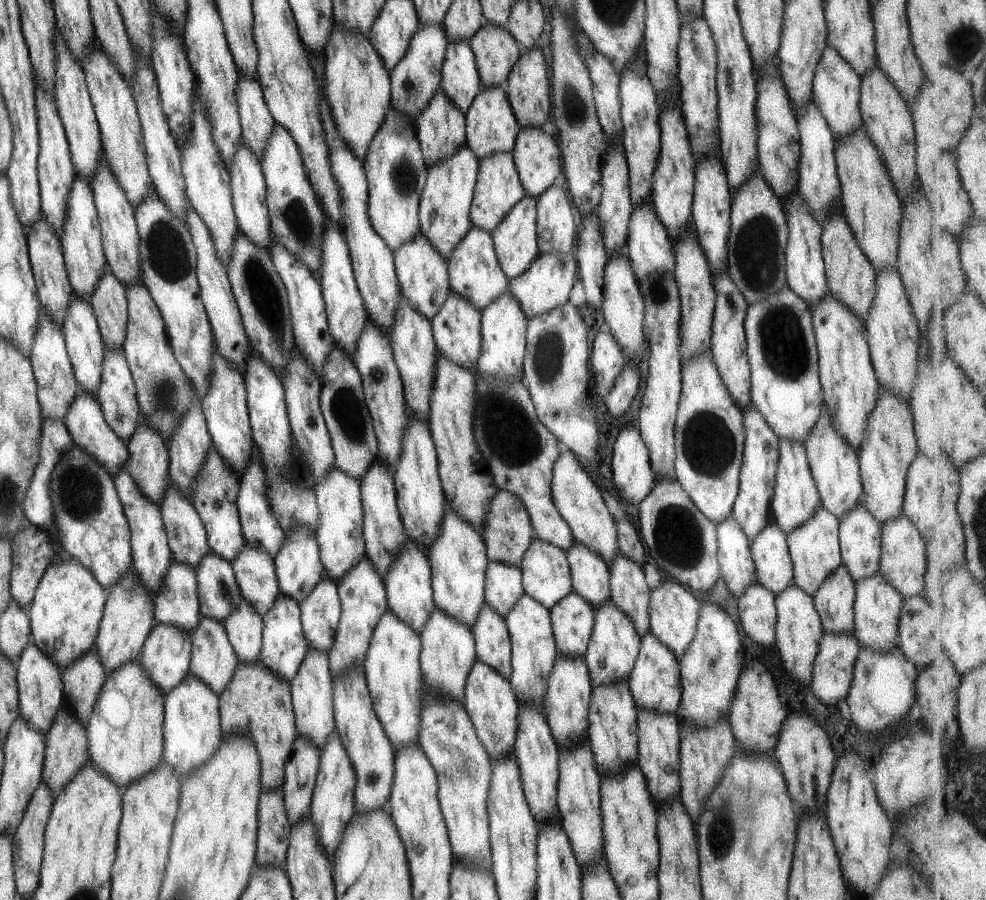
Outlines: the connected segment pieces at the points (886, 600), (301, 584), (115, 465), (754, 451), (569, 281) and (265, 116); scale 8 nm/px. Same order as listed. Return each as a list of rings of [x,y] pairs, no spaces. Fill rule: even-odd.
[[[877,571],[869,578],[854,583],[853,636],[861,648],[869,648],[883,654],[896,647],[897,621],[901,612],[902,598],[887,584]]]
[[[293,526],[289,532],[284,531],[283,544],[277,550],[274,558],[275,576],[279,587],[279,592],[283,596],[291,596],[297,604],[311,592],[311,589],[319,580],[324,578],[324,568],[319,560],[319,551],[316,543],[316,532],[311,528],[303,526]]]
[[[79,390],[75,398],[71,401],[71,404],[69,404],[69,408],[67,408],[67,414],[63,418],[63,423],[65,428],[67,428],[67,432],[71,435],[74,445],[83,448],[83,452],[87,452],[87,456],[99,462],[105,468],[107,476],[111,476],[111,480],[113,480],[117,476],[119,468],[126,465],[128,454],[127,442],[119,440],[111,432],[111,428],[103,420],[103,415],[101,414],[101,409],[94,393]]]
[[[751,402],[747,404],[747,408],[741,408],[740,413],[745,434],[743,458],[741,458],[741,466],[739,466],[738,491],[730,515],[743,528],[743,532],[751,544],[751,540],[759,534],[759,530],[765,526],[765,522],[771,516],[770,502],[771,496],[773,496],[773,481],[777,468],[777,458],[779,458],[779,454],[777,454],[779,446],[778,436],[775,436],[775,432],[767,426],[763,416],[755,410]]]
[[[539,253],[527,270],[508,279],[508,290],[511,300],[515,300],[527,320],[533,316],[543,316],[552,308],[563,306],[569,298],[569,290],[573,286],[577,274],[577,265],[570,253]]]
[[[241,76],[235,88],[235,102],[241,124],[240,139],[260,160],[275,124],[256,77]]]

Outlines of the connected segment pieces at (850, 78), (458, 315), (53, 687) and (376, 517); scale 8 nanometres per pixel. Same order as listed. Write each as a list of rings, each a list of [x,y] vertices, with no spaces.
[[[829,45],[823,48],[813,72],[811,98],[834,136],[834,148],[837,148],[837,140],[841,136],[855,132],[855,128],[862,125],[859,114],[859,79],[851,66],[833,48],[829,48]]]
[[[449,289],[445,302],[441,304],[439,312],[431,318],[430,325],[433,342],[439,356],[445,356],[447,360],[457,364],[459,368],[465,368],[465,370],[473,373],[481,348],[479,310],[473,308],[469,300],[465,300],[463,296],[456,295],[455,292],[451,292],[451,289]]]
[[[33,642],[27,644],[26,650],[22,652],[15,663],[18,712],[21,718],[27,720],[27,724],[30,724],[31,728],[47,734],[49,724],[51,724],[53,716],[59,712],[61,700],[64,700],[59,669],[53,664],[53,660],[42,649],[37,648],[37,645]]]
[[[376,458],[369,464],[367,472],[363,474],[363,478],[360,480],[364,555],[371,560],[371,564],[377,570],[381,580],[383,580],[395,552],[399,552],[399,548],[407,540],[395,503],[395,485],[393,482],[391,474],[387,474],[387,466],[383,462],[377,462]]]

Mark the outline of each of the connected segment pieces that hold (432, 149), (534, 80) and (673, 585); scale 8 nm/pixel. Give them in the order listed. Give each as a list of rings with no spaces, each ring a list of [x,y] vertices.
[[[441,87],[433,92],[431,100],[427,101],[425,108],[413,119],[416,138],[427,167],[433,166],[443,158],[449,158],[465,143],[464,114],[443,94]]]
[[[531,47],[529,50],[521,51],[507,75],[506,83],[508,104],[511,105],[513,116],[520,127],[541,127],[547,119],[551,118],[549,78],[547,78],[547,68],[539,49]]]
[[[662,577],[661,582],[655,590],[650,591],[649,595],[649,629],[651,634],[669,648],[677,662],[685,654],[685,648],[689,646],[695,634],[697,620],[699,620],[699,598],[687,587],[681,586],[679,582]]]

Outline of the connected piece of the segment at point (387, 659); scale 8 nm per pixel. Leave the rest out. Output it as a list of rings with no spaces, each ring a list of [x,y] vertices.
[[[387,608],[375,624],[375,630],[371,633],[363,661],[362,667],[365,671],[373,712],[377,715],[377,720],[383,727],[387,740],[391,742],[394,752],[407,748],[409,744],[418,743],[419,716],[421,716],[419,714],[419,710],[421,710],[421,698],[419,698],[420,648],[420,638],[413,632],[413,628],[403,624]]]

